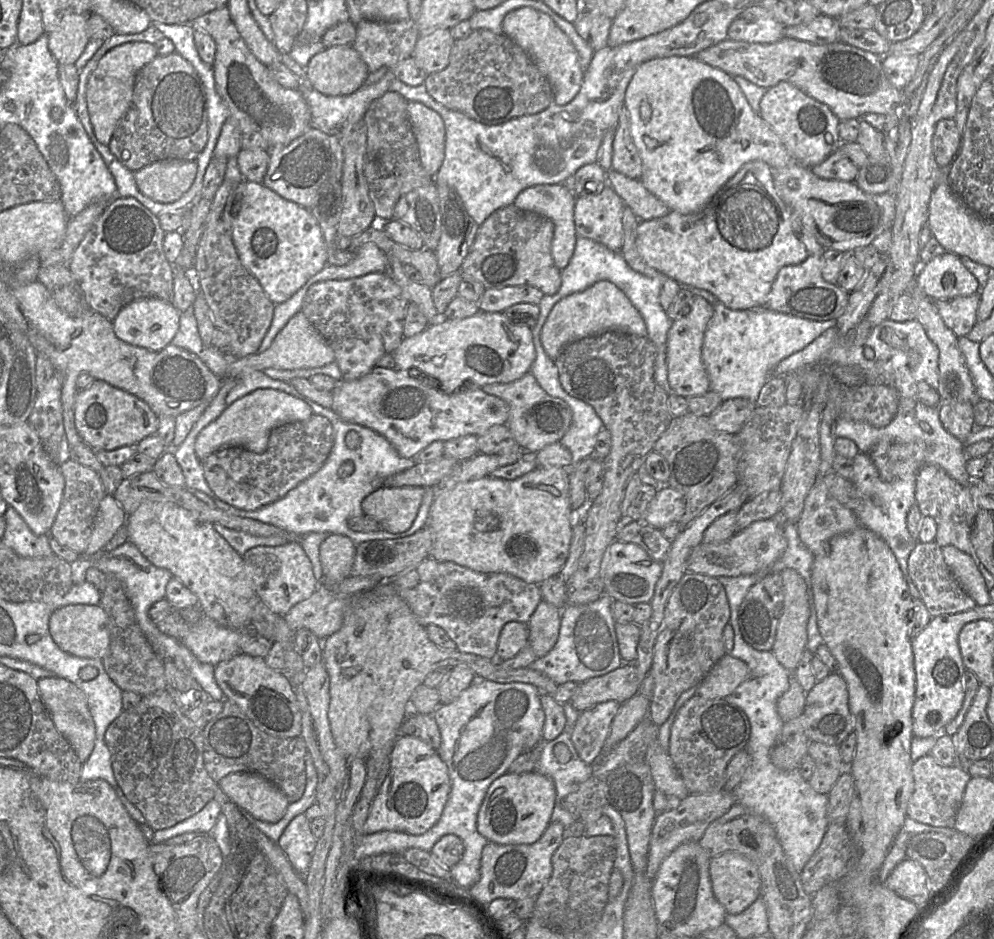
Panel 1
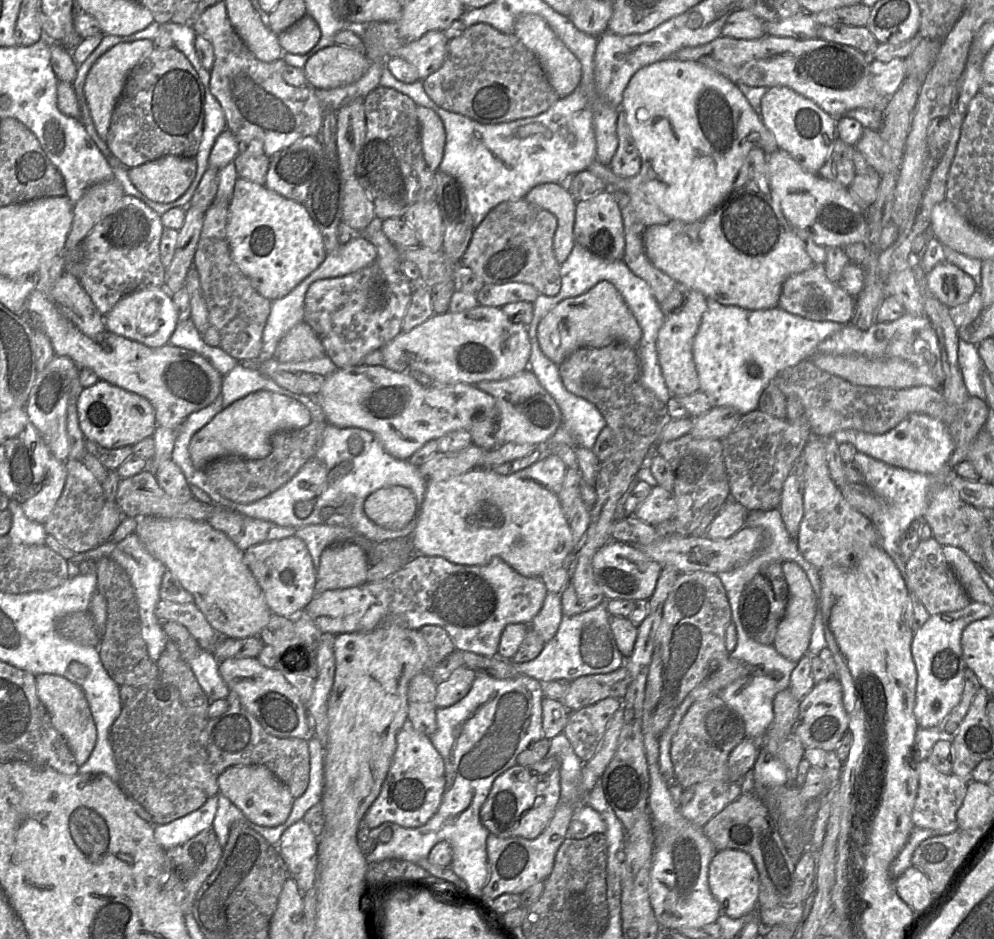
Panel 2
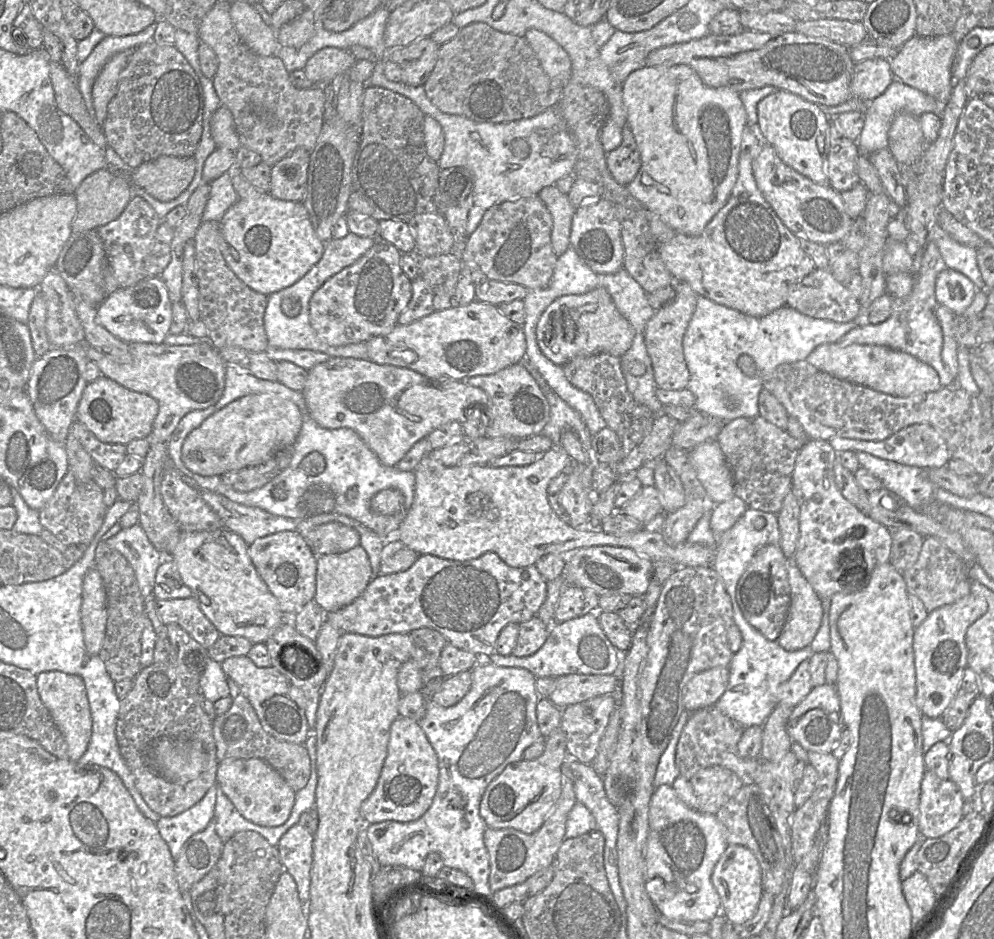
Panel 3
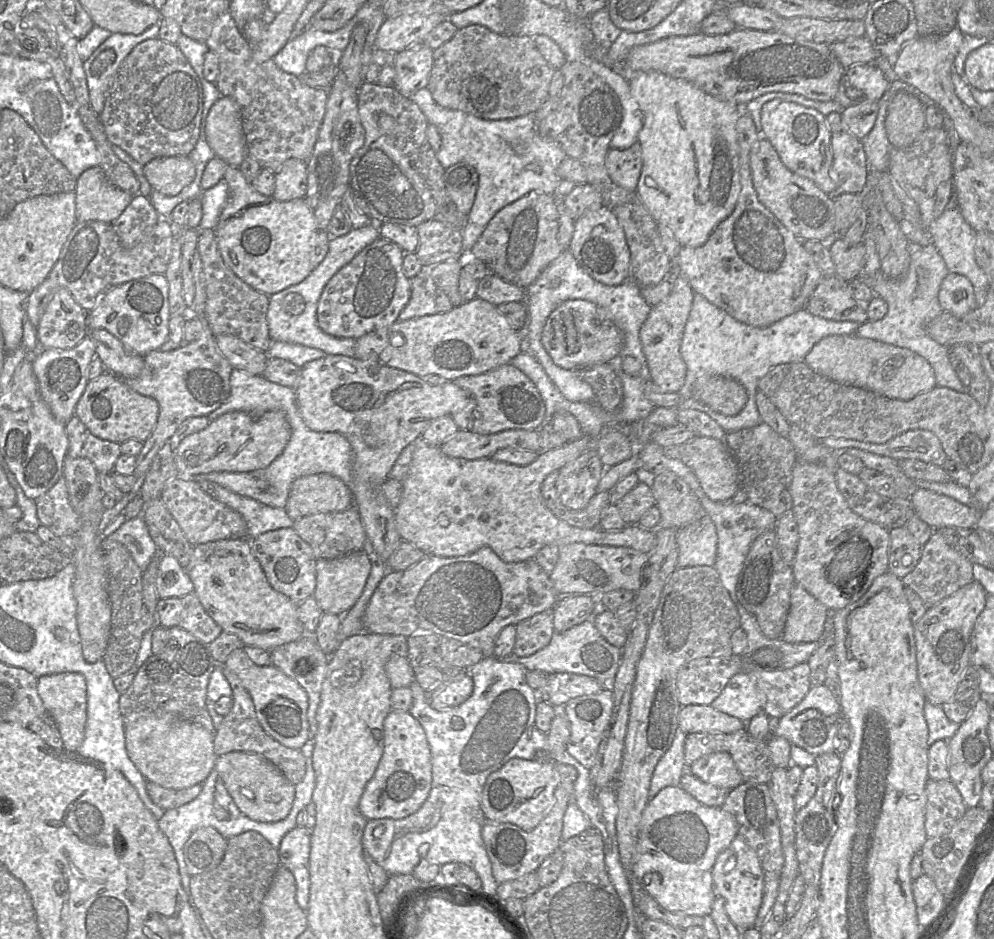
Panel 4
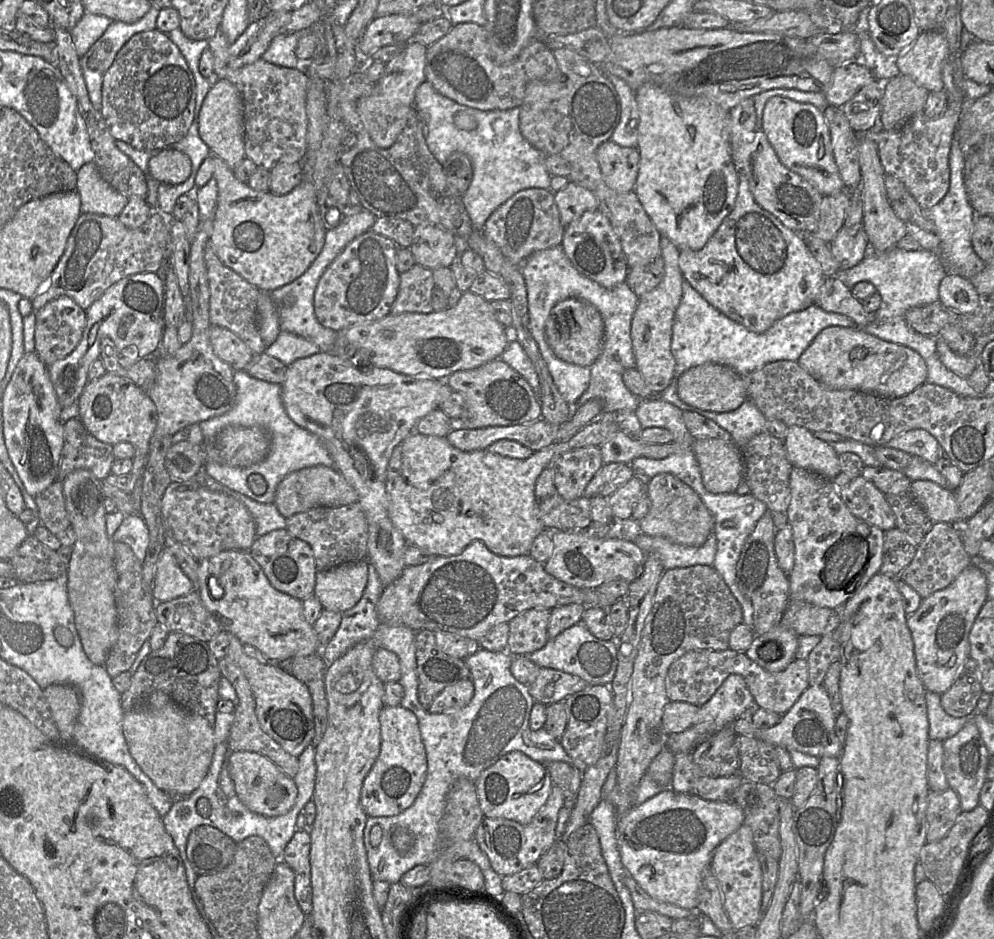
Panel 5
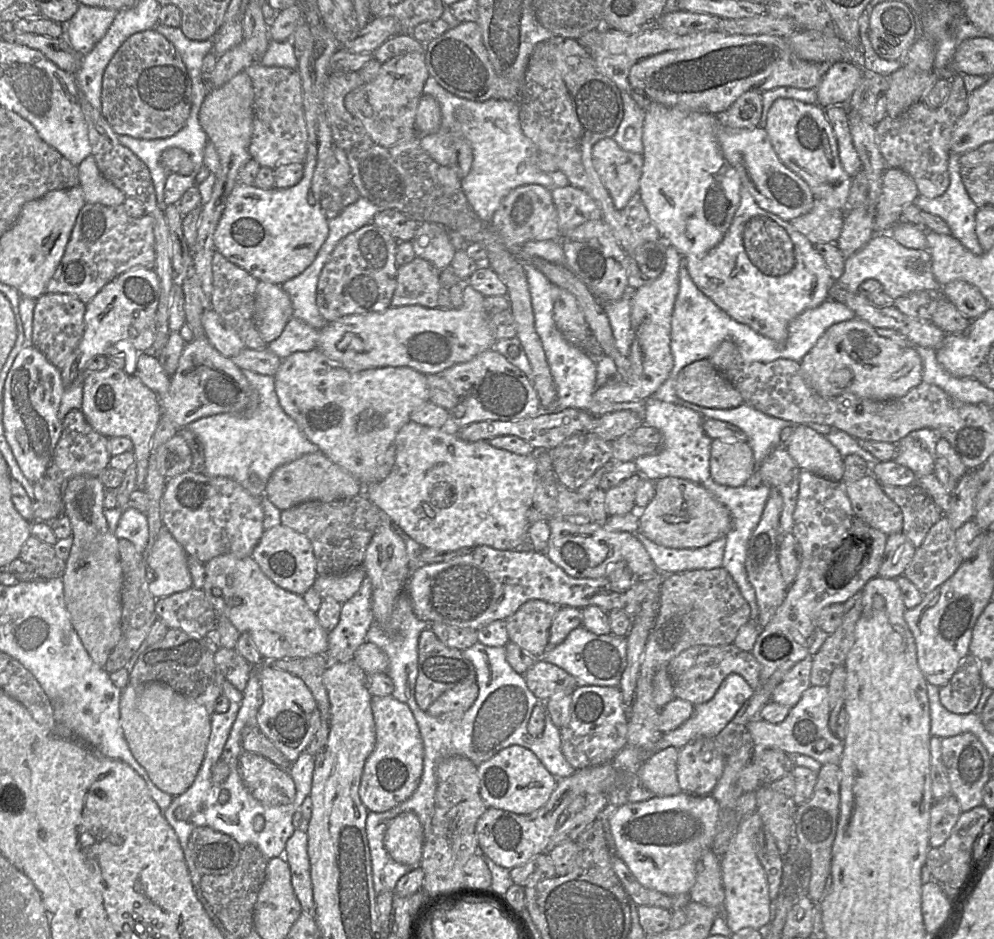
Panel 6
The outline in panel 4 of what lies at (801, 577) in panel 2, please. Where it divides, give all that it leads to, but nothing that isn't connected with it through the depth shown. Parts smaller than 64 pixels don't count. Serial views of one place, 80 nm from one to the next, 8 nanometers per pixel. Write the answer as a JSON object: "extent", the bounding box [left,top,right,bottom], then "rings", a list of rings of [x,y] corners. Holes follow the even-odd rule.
{"extent":[781,583,828,643],"rings":[[[794,583],[790,594],[788,611],[781,639],[787,643],[819,641],[824,632],[828,608]]]}

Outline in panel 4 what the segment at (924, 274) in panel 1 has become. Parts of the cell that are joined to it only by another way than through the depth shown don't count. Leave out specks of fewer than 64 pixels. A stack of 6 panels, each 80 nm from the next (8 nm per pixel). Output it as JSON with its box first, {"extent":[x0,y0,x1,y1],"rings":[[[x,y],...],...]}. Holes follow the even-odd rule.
{"extent":[938,273,976,315],"rings":[[[948,273],[941,282],[938,300],[943,311],[965,315],[976,308],[976,290],[965,276]]]}

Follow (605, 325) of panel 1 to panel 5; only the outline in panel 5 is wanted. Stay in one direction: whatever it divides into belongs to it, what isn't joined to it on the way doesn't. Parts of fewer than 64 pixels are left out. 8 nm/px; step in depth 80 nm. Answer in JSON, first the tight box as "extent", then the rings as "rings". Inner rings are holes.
{"extent":[545,298,603,367],"rings":[[[576,298],[559,301],[546,320],[545,339],[558,358],[568,363],[591,367],[602,352],[603,335],[601,337],[596,335],[597,328],[585,311],[585,303]]]}

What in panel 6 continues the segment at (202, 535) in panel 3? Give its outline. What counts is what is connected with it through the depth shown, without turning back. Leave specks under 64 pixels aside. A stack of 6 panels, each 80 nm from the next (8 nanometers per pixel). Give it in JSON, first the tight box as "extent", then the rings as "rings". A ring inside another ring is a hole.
{"extent":[203,554,328,662],"rings":[[[232,554],[216,556],[204,564],[205,583],[203,591],[217,617],[226,617],[240,633],[248,634],[266,662],[280,659],[306,658],[325,655],[328,634],[303,596],[277,586],[261,570],[251,557],[238,558]],[[213,588],[219,588],[222,595],[215,597]],[[233,598],[242,599],[240,605],[233,605]]]}

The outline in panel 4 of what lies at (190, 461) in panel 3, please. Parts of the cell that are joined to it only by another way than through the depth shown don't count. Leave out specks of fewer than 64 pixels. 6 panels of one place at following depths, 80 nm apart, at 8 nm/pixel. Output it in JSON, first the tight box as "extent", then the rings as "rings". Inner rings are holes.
{"extent":[173,411,291,480],"rings":[[[242,411],[225,413],[196,433],[185,437],[178,448],[173,451],[178,477],[183,480],[194,480],[194,477],[211,472],[250,472],[266,468],[284,451],[291,438],[291,426],[284,412],[268,411],[260,416],[251,416]]]}

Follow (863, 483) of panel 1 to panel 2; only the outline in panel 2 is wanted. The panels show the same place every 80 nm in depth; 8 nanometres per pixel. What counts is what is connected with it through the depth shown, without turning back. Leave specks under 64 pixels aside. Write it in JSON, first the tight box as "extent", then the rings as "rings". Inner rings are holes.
{"extent":[854,452,951,585],"rings":[[[861,452],[856,453],[854,461],[861,468],[864,484],[883,501],[882,511],[875,513],[870,521],[879,534],[881,547],[892,558],[907,585],[906,562],[899,551],[901,537],[912,521],[924,520],[931,492],[936,486],[949,484],[951,478],[894,467]]]}

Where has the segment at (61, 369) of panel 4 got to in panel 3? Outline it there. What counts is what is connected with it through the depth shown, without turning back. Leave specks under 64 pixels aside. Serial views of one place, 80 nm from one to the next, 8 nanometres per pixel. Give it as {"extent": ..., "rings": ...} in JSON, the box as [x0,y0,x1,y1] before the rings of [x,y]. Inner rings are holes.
{"extent":[26,344,88,444],"rings":[[[83,344],[71,348],[51,348],[33,362],[26,392],[36,416],[56,442],[65,444],[70,427],[76,419],[78,404],[88,384],[85,380],[88,362]]]}

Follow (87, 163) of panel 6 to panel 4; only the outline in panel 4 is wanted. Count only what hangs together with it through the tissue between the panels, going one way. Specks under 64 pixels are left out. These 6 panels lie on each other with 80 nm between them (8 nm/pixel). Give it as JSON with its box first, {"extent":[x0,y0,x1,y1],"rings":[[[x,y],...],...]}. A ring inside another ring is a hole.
{"extent":[75,166,134,223],"rings":[[[100,166],[89,168],[80,175],[75,193],[76,223],[85,221],[111,223],[120,217],[134,197],[132,194],[112,184]]]}

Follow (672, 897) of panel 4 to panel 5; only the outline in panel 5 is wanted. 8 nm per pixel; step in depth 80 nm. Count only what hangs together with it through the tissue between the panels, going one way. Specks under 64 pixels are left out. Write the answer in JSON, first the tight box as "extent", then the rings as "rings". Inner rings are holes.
{"extent":[616,788,743,911],"rings":[[[667,788],[618,817],[616,838],[621,862],[626,872],[653,898],[697,911],[700,883],[705,872],[711,868],[716,848],[743,822],[743,809],[735,803],[709,801],[693,793],[679,793]]]}

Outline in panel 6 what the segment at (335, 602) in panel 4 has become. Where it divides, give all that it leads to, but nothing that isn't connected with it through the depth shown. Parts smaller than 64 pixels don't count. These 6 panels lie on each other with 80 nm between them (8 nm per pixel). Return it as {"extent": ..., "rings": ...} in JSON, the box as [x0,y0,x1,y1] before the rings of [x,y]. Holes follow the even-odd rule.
{"extent":[312,566,366,604],"rings":[[[360,566],[342,574],[320,575],[312,588],[321,598],[331,597],[343,604],[359,590],[365,578],[366,571]]]}

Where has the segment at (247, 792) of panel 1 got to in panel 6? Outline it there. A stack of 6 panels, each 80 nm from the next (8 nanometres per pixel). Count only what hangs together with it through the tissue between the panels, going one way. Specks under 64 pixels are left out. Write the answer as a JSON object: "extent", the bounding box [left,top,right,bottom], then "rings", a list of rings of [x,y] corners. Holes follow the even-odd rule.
{"extent":[239,751,296,806],"rings":[[[244,751],[239,759],[241,778],[253,797],[266,806],[292,804],[296,789],[288,769],[282,769],[269,759],[253,752]]]}

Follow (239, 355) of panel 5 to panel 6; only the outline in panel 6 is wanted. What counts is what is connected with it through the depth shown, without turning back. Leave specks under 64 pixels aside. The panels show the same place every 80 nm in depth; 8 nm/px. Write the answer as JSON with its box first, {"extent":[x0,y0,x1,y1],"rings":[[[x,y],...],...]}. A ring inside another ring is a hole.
{"extent":[201,307,245,358],"rings":[[[211,307],[203,312],[201,321],[208,341],[223,356],[232,358],[245,347],[237,332]]]}

